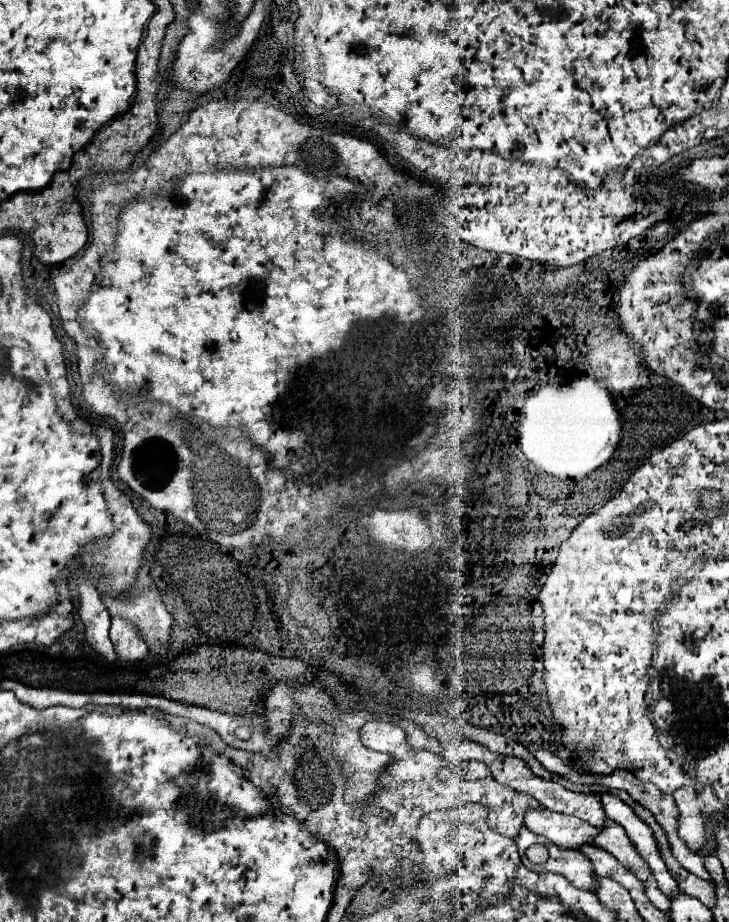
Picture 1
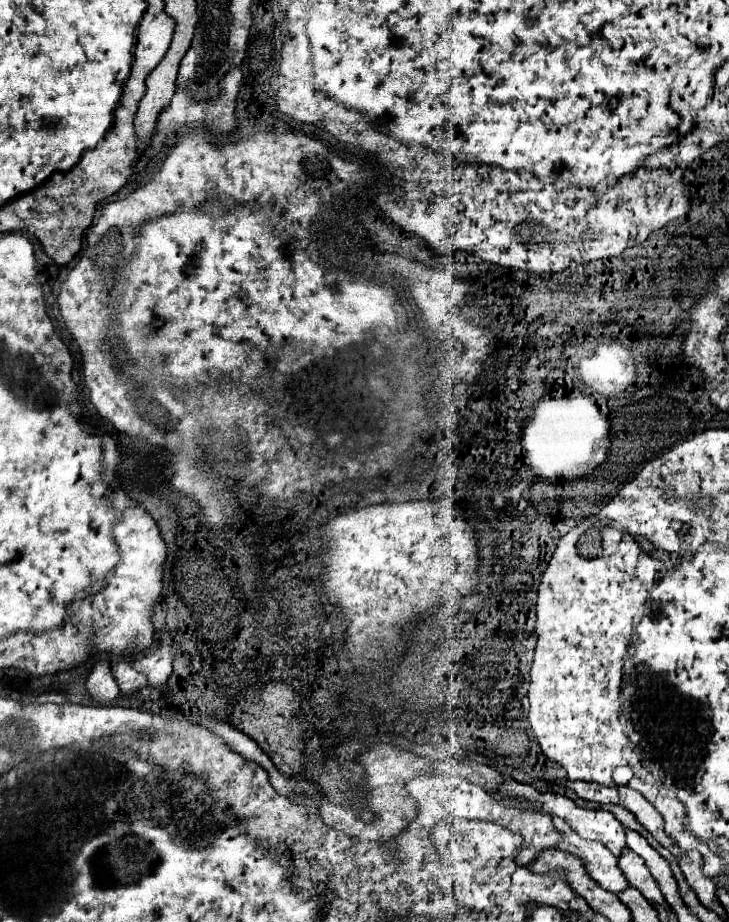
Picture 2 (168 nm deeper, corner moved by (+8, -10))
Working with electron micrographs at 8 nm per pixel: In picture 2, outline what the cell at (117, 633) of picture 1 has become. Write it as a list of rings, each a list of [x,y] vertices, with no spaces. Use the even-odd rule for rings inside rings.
[[[116,661],[112,663],[112,675],[118,681],[118,687],[122,693],[138,691],[146,685],[146,675],[138,673],[130,661]]]

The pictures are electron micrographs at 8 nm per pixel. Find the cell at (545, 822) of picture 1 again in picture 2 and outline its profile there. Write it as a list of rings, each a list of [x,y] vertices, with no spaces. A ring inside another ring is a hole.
[[[554,817],[554,827],[556,827],[556,831],[560,831],[560,835],[564,835],[564,839],[560,839],[560,843],[556,843],[556,847],[554,847],[556,851],[560,849],[564,853],[580,855],[590,877],[594,881],[598,881],[604,889],[618,893],[628,887],[626,877],[622,875],[622,871],[616,865],[616,857],[602,843],[582,839],[568,827],[568,823],[564,823],[558,817]]]

